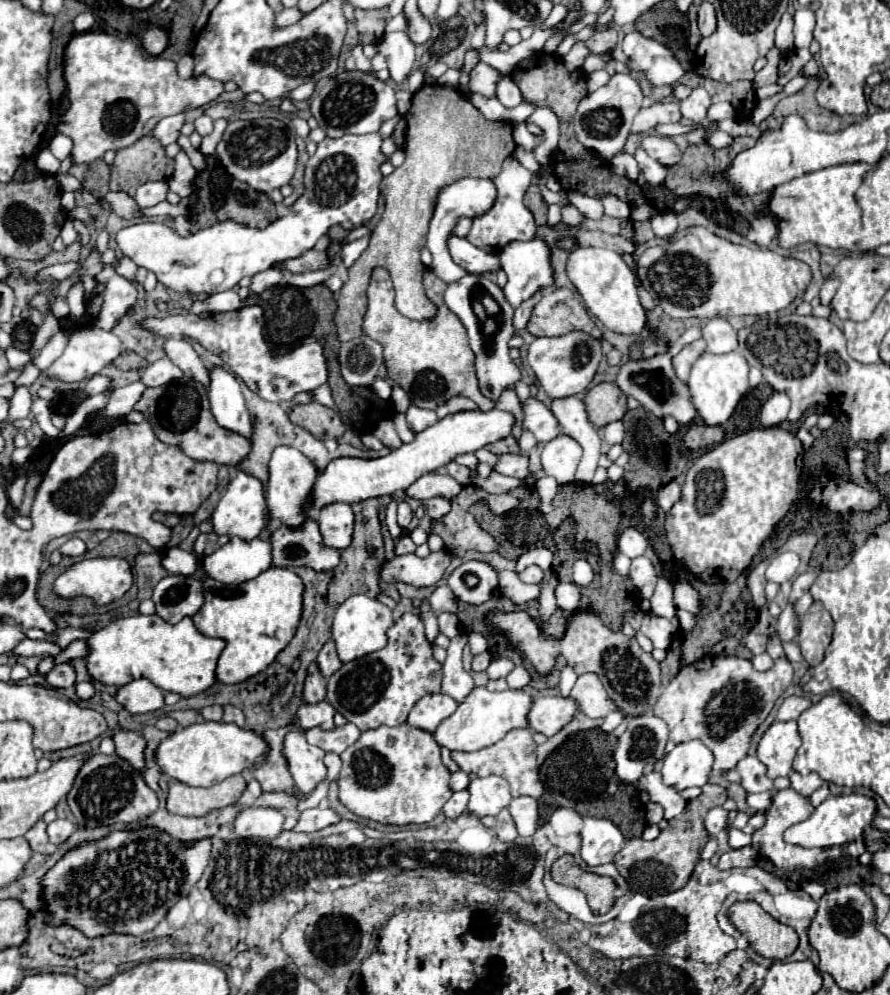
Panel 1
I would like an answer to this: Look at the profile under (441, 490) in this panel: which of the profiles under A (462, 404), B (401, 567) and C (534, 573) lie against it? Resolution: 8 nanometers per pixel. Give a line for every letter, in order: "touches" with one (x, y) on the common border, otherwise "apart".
A: apart
B: apart
C: apart

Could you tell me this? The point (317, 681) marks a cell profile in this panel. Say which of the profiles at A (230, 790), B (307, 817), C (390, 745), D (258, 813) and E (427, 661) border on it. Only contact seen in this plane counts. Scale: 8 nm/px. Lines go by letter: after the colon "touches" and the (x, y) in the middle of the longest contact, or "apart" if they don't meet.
A: apart
B: apart
C: apart
D: apart
E: touches (326, 688)

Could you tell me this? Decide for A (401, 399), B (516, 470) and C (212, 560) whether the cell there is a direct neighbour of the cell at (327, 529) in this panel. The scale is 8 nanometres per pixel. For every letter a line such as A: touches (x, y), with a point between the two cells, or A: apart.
A: apart
B: apart
C: apart

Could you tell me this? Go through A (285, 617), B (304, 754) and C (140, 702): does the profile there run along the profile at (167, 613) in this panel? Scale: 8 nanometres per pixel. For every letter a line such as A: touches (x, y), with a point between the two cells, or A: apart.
A: touches (203, 600)
B: apart
C: apart

